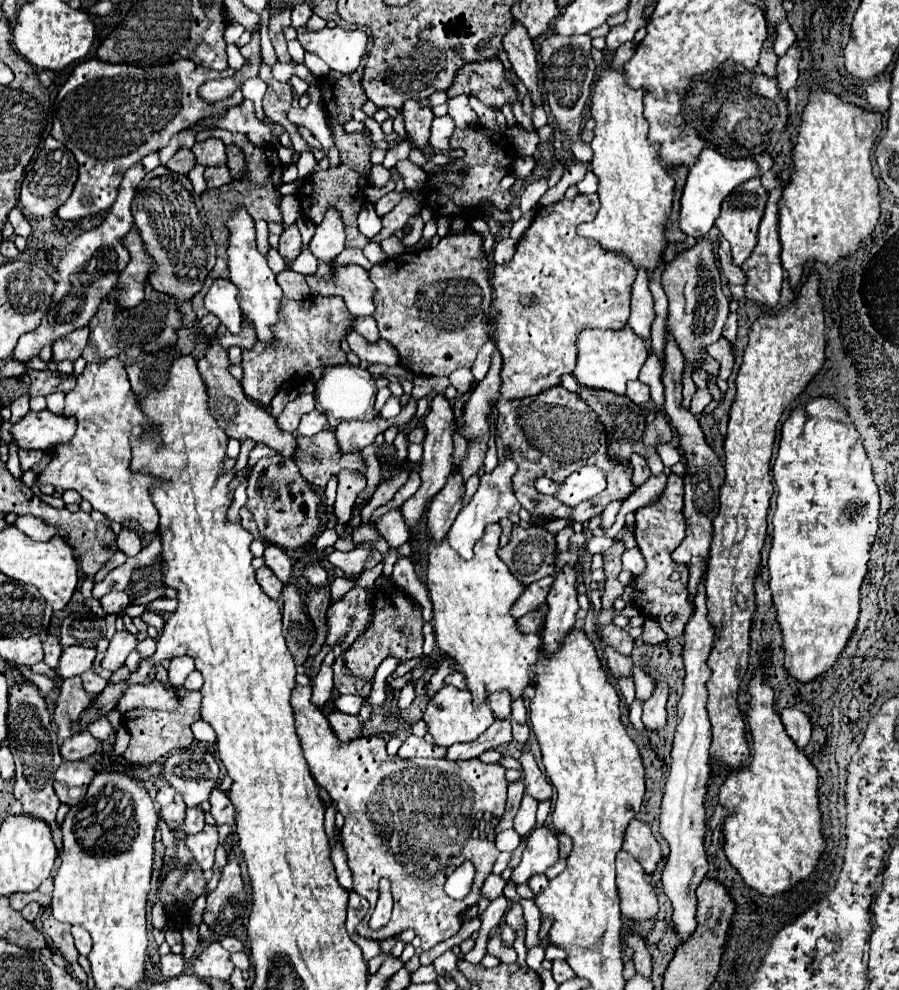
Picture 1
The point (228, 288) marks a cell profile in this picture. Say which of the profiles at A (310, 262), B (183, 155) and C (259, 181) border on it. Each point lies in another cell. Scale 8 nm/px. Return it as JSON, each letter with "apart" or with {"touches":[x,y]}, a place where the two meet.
{"A":"apart","B":"apart","C":{"touches":[216,279]}}

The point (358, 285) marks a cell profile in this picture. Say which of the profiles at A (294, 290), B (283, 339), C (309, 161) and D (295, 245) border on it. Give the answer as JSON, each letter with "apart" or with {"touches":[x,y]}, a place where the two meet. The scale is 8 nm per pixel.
{"A":{"touches":[307,284]},"B":{"touches":[336,296]},"C":"apart","D":"apart"}

